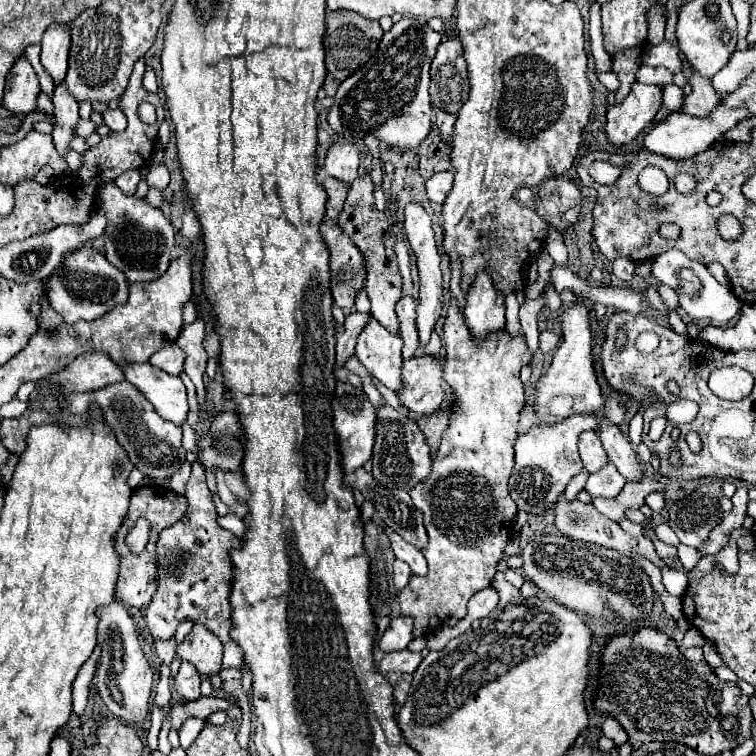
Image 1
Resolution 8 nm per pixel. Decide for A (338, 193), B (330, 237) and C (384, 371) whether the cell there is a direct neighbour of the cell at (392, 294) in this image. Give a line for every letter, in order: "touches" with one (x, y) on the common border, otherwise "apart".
A: touches (343, 203)
B: touches (358, 249)
C: touches (384, 327)

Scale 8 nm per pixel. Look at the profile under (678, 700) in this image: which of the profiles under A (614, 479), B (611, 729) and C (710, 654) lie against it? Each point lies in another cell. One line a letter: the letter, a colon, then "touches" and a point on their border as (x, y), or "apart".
A: apart
B: touches (621, 725)
C: touches (708, 664)

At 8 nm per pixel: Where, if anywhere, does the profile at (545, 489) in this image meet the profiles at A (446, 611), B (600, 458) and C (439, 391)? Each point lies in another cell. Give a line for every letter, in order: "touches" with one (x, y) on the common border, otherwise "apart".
A: touches (511, 473)
B: touches (578, 446)
C: apart

